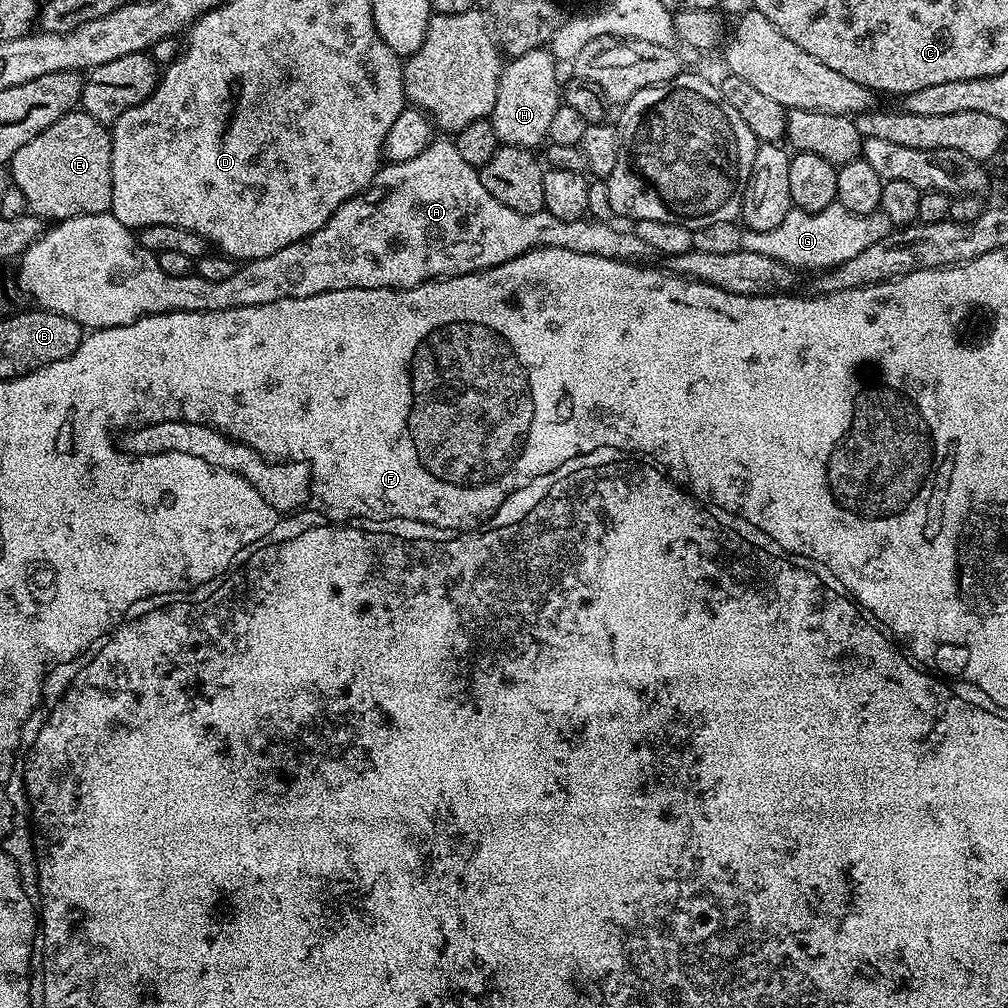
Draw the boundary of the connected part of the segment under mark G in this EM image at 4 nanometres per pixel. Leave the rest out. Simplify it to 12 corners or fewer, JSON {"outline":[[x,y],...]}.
{"outline":[[793,207],[742,248],[797,270],[833,268],[886,238],[882,211]]}

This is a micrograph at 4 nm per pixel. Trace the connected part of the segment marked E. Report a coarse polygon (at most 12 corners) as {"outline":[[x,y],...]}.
{"outline":[[68,112],[12,155],[45,222],[109,211],[112,133]]}

